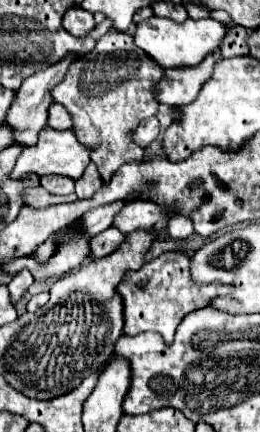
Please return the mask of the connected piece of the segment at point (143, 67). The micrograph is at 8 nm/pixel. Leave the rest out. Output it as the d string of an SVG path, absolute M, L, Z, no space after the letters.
M123 33L119 35L119 55L79 59L69 67L65 79L51 89L53 101L63 105L71 115L79 143L93 149L91 161L97 165L105 183L111 181L121 165L143 159L143 147L133 141L131 133L143 119L157 115L159 103L153 99L153 87L161 79L163 69L147 53L135 47L129 33Z

